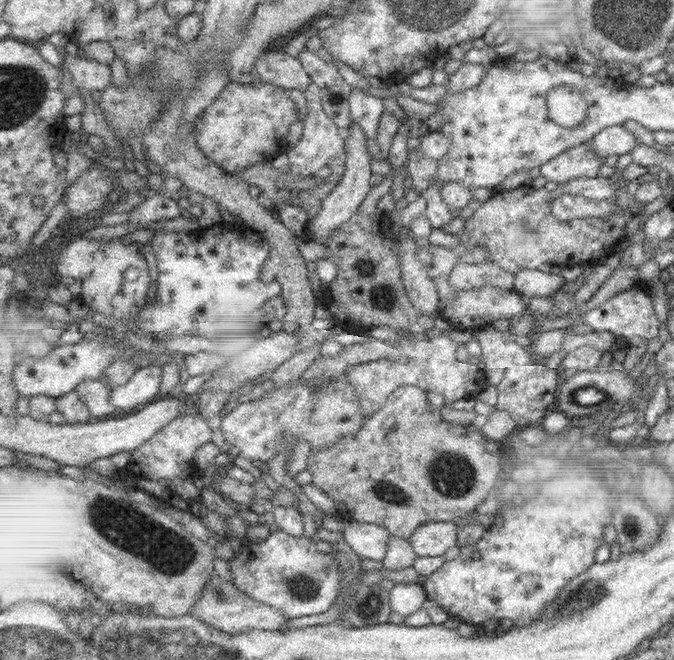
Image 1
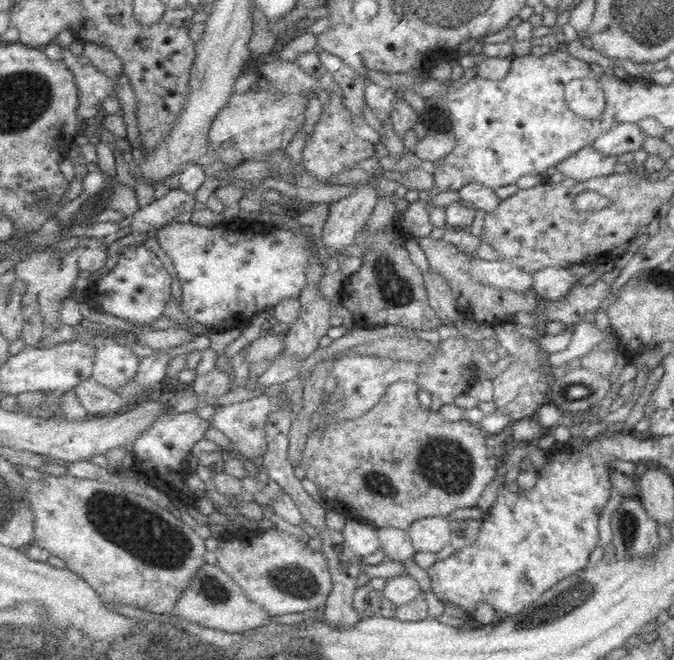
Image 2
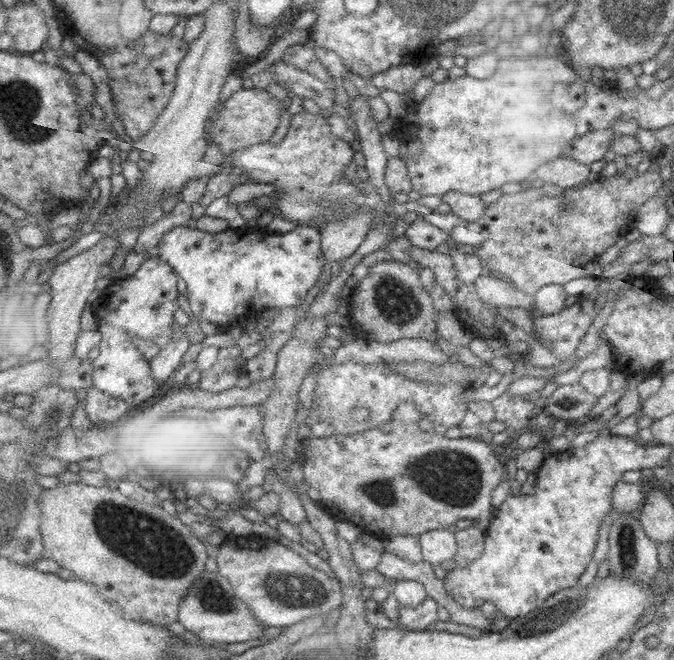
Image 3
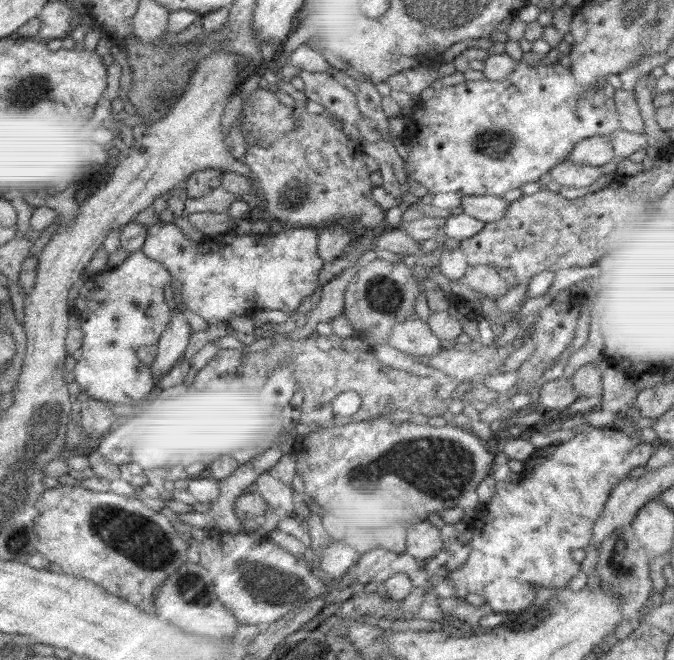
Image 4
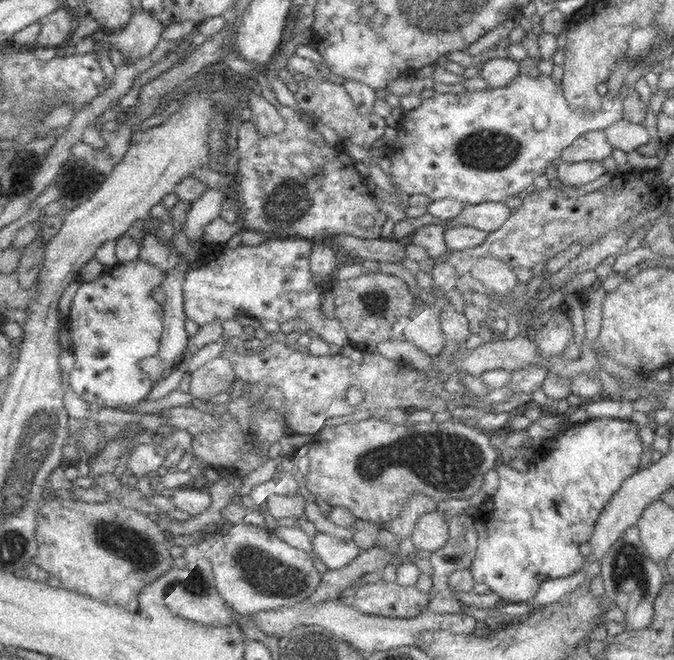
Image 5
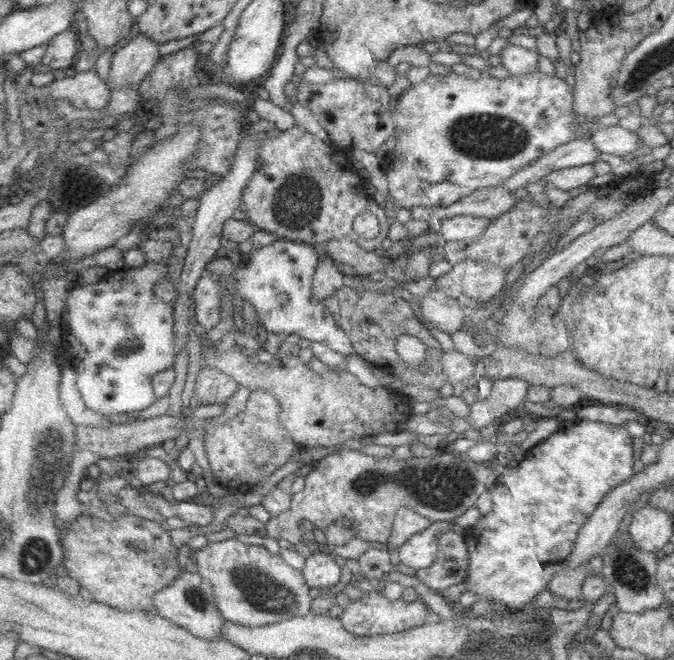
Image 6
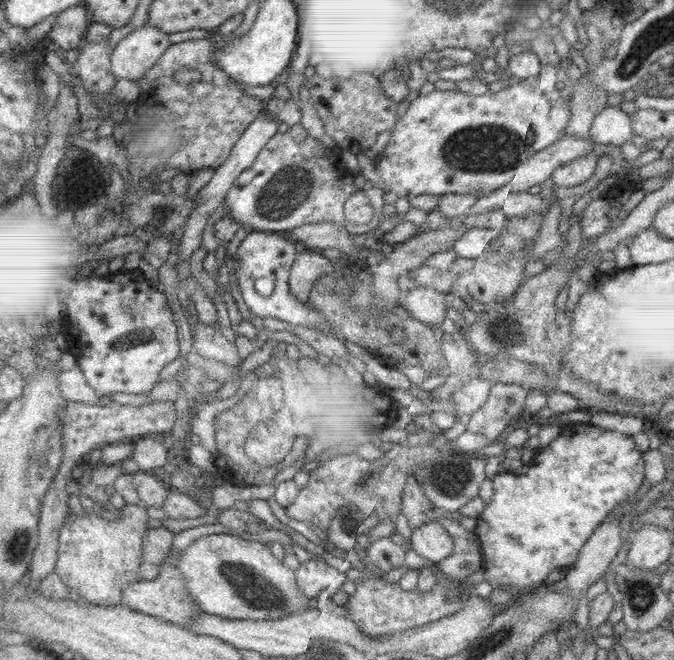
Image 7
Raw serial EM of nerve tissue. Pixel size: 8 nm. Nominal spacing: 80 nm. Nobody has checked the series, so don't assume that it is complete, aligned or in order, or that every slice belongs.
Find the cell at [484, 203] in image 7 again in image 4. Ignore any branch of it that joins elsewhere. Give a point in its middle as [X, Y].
[595, 151]

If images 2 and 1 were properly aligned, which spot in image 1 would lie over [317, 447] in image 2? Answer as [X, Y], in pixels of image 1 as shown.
[320, 452]

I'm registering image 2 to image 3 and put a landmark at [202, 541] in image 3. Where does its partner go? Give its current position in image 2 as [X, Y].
[197, 532]

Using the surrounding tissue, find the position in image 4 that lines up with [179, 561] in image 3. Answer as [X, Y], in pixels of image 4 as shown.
[166, 556]

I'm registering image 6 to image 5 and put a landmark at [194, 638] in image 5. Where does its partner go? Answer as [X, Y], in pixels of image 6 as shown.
[204, 657]

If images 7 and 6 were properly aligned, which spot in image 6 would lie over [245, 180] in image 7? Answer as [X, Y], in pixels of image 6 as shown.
[255, 185]

